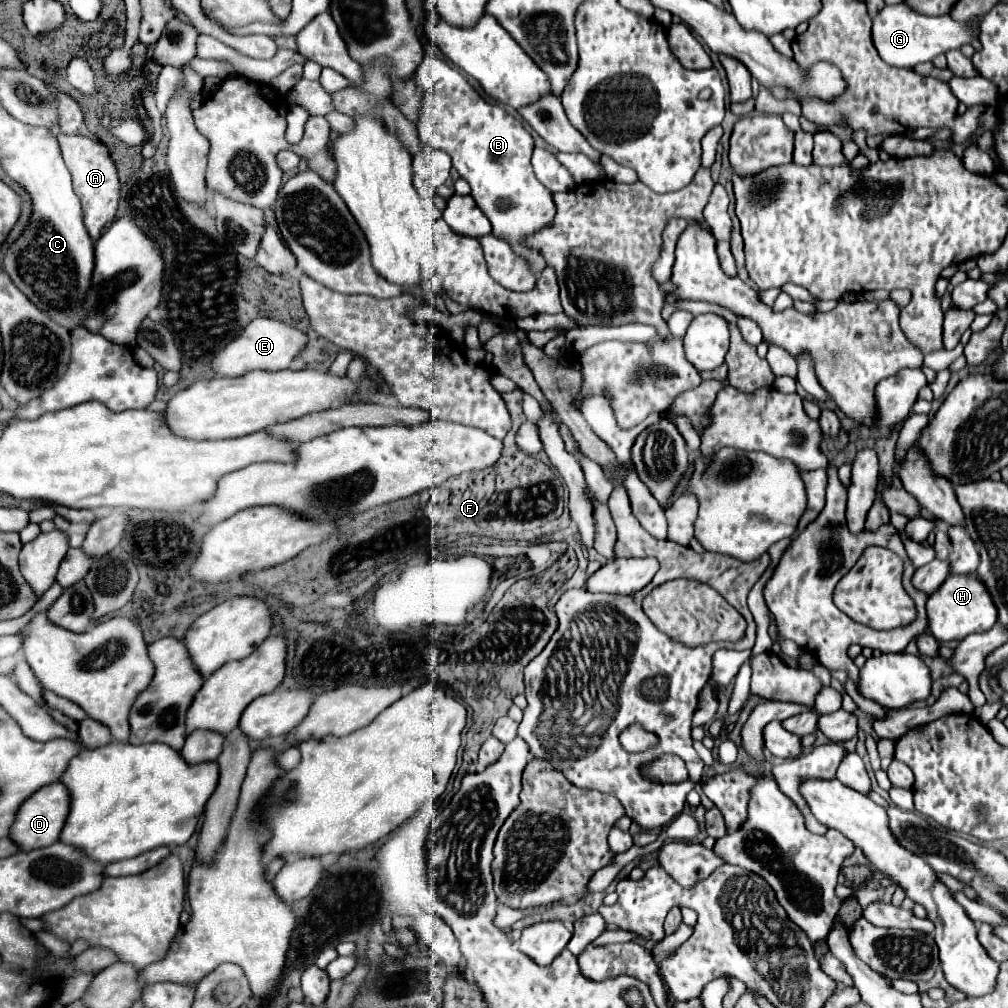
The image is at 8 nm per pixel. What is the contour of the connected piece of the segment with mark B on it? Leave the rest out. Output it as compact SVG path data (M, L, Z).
M436 56L424 58L424 62L414 72L414 80L424 90L420 120L416 124L422 142L428 144L428 146L444 150L452 158L452 166L470 184L476 204L484 210L484 214L492 222L492 234L496 238L502 238L512 248L512 252L516 256L526 260L530 264L530 270L534 270L534 274L540 274L546 268L546 260L542 258L540 250L526 246L524 240L554 222L556 206L554 206L554 200L552 200L552 192L542 182L538 182L538 178L534 176L534 170L532 170L532 164L530 164L534 140L532 140L530 132L522 126L520 120L510 116L508 112L504 112L500 106L488 104L466 82L464 76L460 76L454 68L450 68L446 62L442 62Z

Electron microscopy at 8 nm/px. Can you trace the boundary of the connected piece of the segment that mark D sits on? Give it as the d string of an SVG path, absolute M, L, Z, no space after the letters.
M54 782L54 784L48 784L48 786L42 786L40 790L36 790L30 798L26 798L22 802L22 806L18 808L16 812L16 820L10 828L10 838L14 838L16 846L20 850L38 850L38 848L46 848L50 846L52 842L58 840L60 836L60 830L66 822L66 816L68 816L68 806L70 804L70 798L68 798L68 790L64 788L62 782Z

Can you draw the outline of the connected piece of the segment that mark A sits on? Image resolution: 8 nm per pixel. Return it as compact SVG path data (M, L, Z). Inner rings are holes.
M58 136L60 148L62 148L62 156L64 162L72 174L72 184L74 184L74 192L82 202L82 212L84 212L84 224L86 230L90 232L90 236L96 240L104 226L110 224L116 216L118 210L118 198L120 198L120 180L118 180L118 172L116 166L110 158L108 148L102 142L90 140L86 136Z

